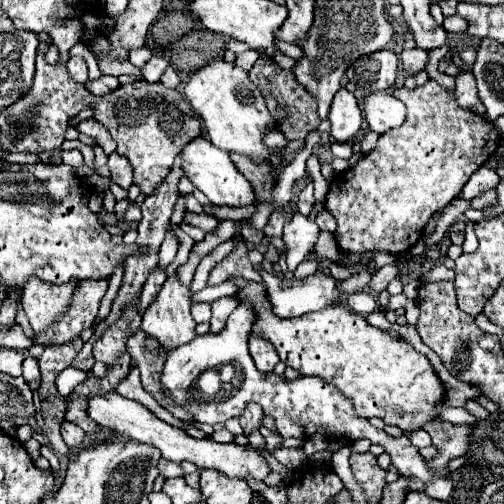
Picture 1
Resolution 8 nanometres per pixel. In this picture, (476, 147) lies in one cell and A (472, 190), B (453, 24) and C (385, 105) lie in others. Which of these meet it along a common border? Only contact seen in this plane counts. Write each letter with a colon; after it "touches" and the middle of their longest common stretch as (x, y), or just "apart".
A: touches (469, 179)
B: apart
C: touches (405, 109)

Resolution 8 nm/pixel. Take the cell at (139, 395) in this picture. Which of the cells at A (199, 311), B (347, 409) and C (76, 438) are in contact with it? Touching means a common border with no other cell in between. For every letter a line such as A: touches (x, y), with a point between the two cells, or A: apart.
A: apart
B: touches (203, 423)
C: apart

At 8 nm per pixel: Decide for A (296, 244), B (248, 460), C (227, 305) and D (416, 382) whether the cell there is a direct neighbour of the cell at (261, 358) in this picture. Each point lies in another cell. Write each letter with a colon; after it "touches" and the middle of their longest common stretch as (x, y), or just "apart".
A: apart
B: apart
C: apart
D: touches (270, 342)

